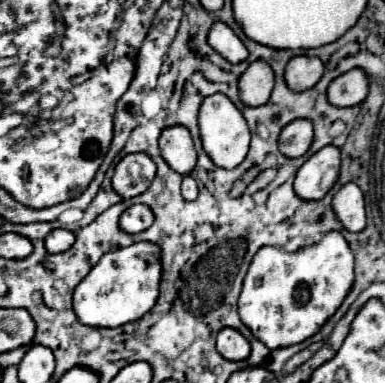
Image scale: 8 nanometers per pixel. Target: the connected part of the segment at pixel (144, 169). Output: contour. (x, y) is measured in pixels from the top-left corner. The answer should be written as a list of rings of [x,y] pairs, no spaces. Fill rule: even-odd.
[[[144,152],[126,154],[114,168],[112,186],[122,198],[132,198],[148,190],[156,176],[156,164]]]

